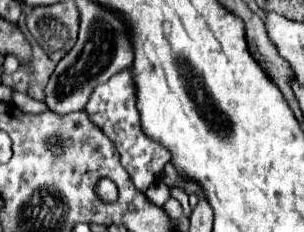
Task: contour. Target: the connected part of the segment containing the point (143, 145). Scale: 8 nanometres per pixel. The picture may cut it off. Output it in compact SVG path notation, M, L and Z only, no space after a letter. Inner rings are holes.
M124 69L94 89L86 105L86 111L88 111L88 117L114 141L120 153L120 163L124 165L126 173L132 177L134 187L138 191L146 191L148 185L152 185L160 177L164 165L170 161L168 157L170 153L156 141L150 141L144 137L144 133L140 131L140 117L138 117L134 101L136 101L136 93L132 85L132 75L128 69Z

